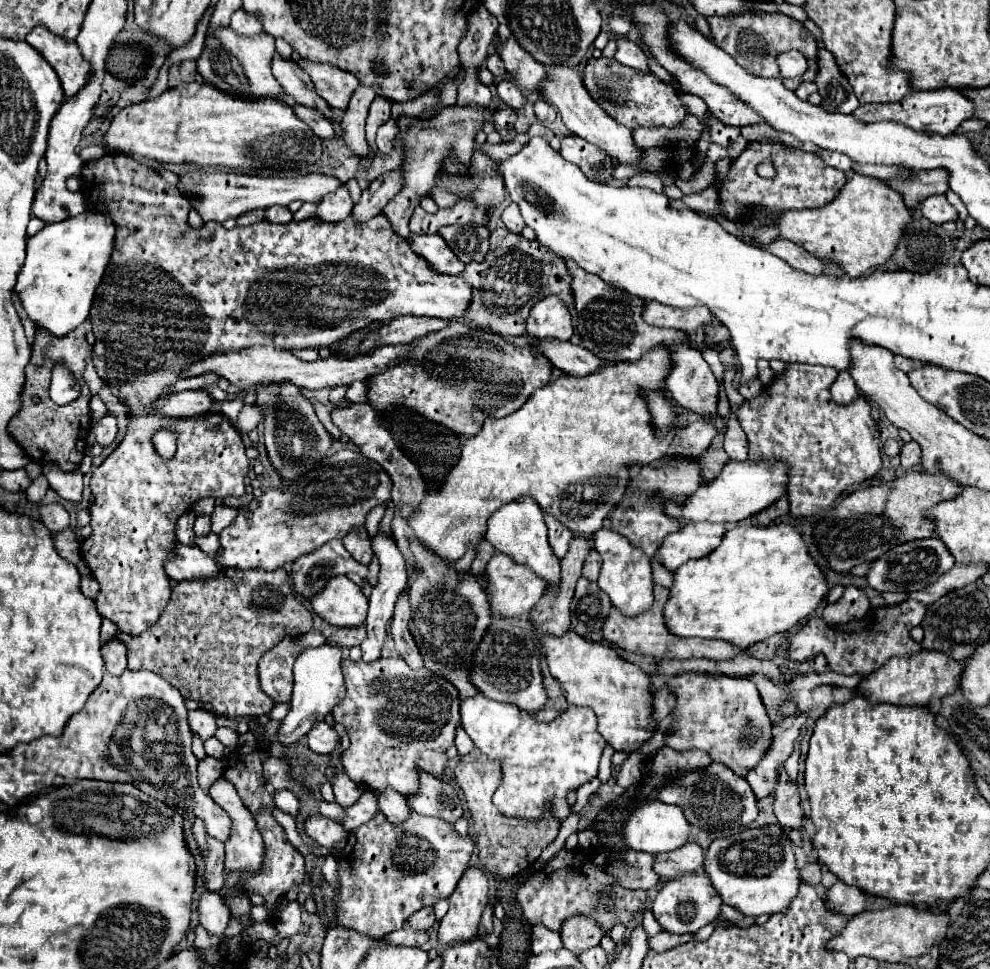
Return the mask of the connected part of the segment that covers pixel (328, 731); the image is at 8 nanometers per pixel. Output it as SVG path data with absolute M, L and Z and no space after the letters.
M321 721L317 723L317 727L313 727L313 731L309 731L307 741L309 741L309 749L315 751L317 755L331 755L333 749L339 745L341 737L333 727Z

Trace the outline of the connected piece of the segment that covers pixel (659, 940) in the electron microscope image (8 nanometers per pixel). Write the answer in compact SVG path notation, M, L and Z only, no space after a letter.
M657 933L655 937L649 939L649 947L653 951L663 951L665 947L675 947L675 945L683 945L687 943L689 939L693 939L691 933L685 933L685 935L671 935L671 933Z

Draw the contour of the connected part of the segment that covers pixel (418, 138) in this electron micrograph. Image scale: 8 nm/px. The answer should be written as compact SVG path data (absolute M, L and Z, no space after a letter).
M453 105L453 107L445 107L437 117L433 117L429 121L411 121L407 131L401 133L401 141L403 141L403 159L401 159L403 187L381 211L389 219L393 231L399 237L403 237L403 239L411 237L411 231L407 227L411 213L419 205L421 197L429 195L429 191L433 187L433 179L439 173L441 163L451 153L451 149L463 163L469 163L469 159L473 155L473 145L475 145L475 131L483 127L483 115L485 115L485 109L481 109L481 107Z

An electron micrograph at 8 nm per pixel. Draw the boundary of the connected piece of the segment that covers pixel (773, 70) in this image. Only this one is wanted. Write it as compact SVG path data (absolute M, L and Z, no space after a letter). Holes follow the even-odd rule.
M745 9L737 15L729 15L729 17L709 17L707 23L711 29L711 33L709 33L711 41L719 49L729 53L737 61L737 65L741 65L751 75L781 79L781 83L789 91L795 91L799 87L799 83L803 83L803 81L813 81L817 75L817 43L815 43L815 39L799 21L795 21L783 13L755 13L755 11ZM791 49L801 51L809 63L805 75L797 77L797 79L781 77L779 65L777 65L777 55L791 51Z

